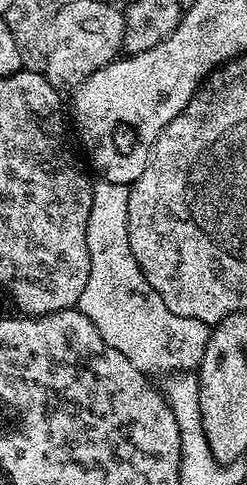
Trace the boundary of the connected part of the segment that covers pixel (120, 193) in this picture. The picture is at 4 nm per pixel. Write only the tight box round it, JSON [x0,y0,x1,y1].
[78,181,210,376]

